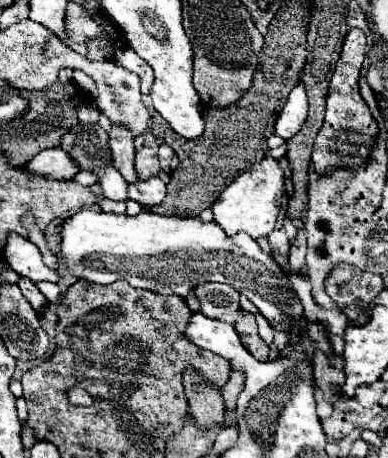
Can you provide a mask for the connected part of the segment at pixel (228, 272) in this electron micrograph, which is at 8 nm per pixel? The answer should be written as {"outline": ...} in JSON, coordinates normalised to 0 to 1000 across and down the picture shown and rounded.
{"outline":[[[222,452],[196,469],[160,478],[149,513],[149,561],[201,614],[278,622],[320,609],[351,631],[464,648],[479,648],[490,631],[515,618],[588,618],[634,644],[722,723],[737,727],[758,710],[784,714],[778,662],[753,640],[747,609],[706,561],[686,557],[644,513],[619,509],[588,517],[552,483],[521,487],[510,474],[418,474],[381,461],[340,474]]]}

